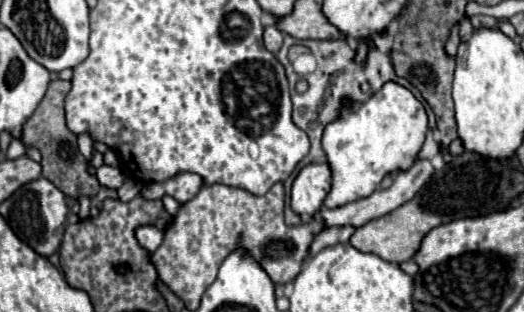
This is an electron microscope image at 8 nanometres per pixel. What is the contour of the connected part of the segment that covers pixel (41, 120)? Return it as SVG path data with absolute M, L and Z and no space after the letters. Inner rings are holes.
M51 81L49 89L43 97L43 101L39 103L39 107L35 109L35 113L31 115L31 119L23 125L23 137L21 141L25 145L33 145L41 151L41 165L43 165L43 177L49 179L51 183L55 183L67 197L79 197L79 195L95 195L99 191L99 181L95 175L91 175L87 171L87 161L85 157L79 153L77 147L77 135L73 131L69 131L67 123L65 123L65 111L63 111L63 101L67 97L67 93L71 91L71 81Z

